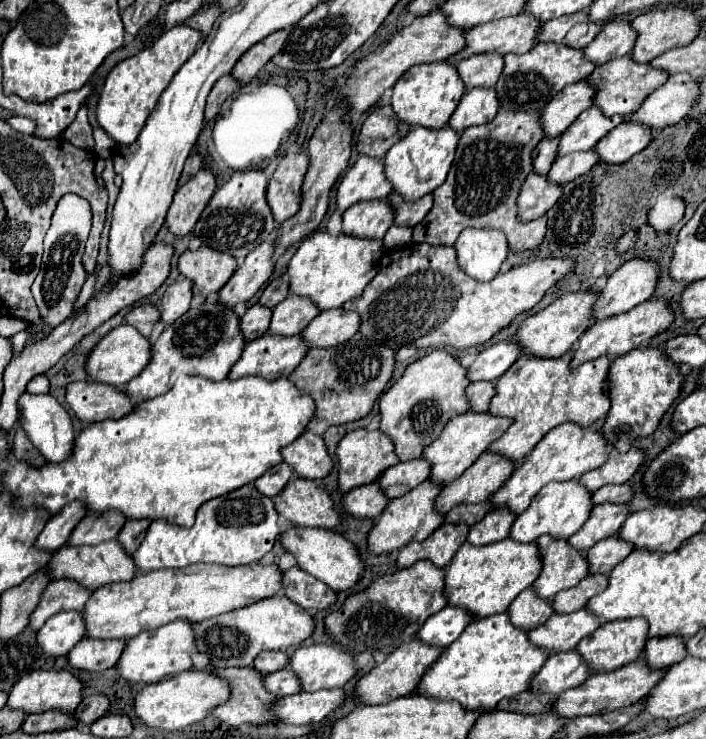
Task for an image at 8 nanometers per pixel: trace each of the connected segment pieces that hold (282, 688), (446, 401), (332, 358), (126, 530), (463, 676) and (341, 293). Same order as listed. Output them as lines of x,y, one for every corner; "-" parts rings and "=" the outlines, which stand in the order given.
282,668
276,672
270,672
264,676
264,688
272,692
274,696
288,696
298,692
298,678
292,674
292,670
=
434,350
412,362
388,388
388,392
380,398
380,432
386,432
386,436
392,440
400,462
420,458
422,448
438,438
450,418
470,410
464,396
464,388
468,384
466,370
460,366
460,362
444,350
=
356,334
334,348
310,348
288,380
314,398
316,420
326,420
328,424
348,424
364,418
372,410
374,402
386,388
392,370
394,350
=
128,520
124,524
124,528
118,534
118,542
124,546
124,550
128,554
134,554
136,548
140,546
140,542
144,540
144,532
148,528
150,520
=
502,612
498,616
470,622
468,628
444,648
442,656
426,668
414,694
430,700
454,700
464,710
490,712
502,698
512,698
524,692
530,678
542,668
548,656
548,650
534,648
528,634
514,628
508,614
=
328,232
310,234
288,264
290,292
310,298
318,310
340,308
346,300
360,296
376,276
376,262
382,256
382,240
358,240
352,236
330,236

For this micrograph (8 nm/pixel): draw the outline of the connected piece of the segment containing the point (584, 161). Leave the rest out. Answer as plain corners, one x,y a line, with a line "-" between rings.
594,150
576,152
576,154
568,154
568,156
556,158
554,164
552,164
552,168
550,168
548,182
564,186
566,182
572,182
578,176
586,174
596,162
598,162
598,156
596,156

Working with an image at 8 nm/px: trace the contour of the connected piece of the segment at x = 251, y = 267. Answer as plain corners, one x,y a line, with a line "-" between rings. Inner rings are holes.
268,240
246,256
246,260
232,274
232,278
222,286
218,294
220,306
234,308
238,302
248,302
262,288
262,284
270,278
274,270
272,252
274,246
272,240

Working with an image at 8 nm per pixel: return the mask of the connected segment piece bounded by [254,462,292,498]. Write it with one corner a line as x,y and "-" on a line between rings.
280,462
280,464
276,464
274,468
270,468
264,476
260,476
256,482
254,482
254,486
256,486
256,490
258,492
262,492
264,496
276,496
284,486
286,486
286,482
292,478
292,468
288,466
288,464
284,464
284,462

